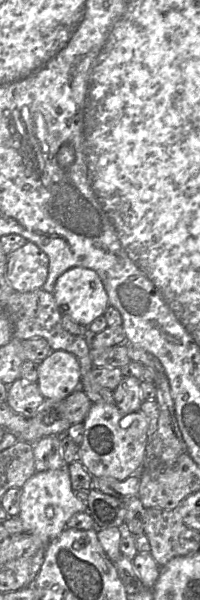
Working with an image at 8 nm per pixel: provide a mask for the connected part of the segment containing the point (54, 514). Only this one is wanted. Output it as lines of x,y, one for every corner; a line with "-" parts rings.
67,466
56,470
35,472
21,487
18,517
24,526
24,533
38,537
47,545
65,529
72,515
87,510
86,503
78,499
72,489

